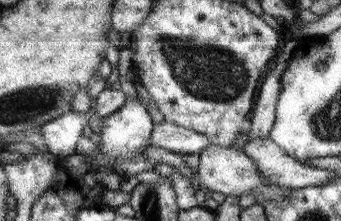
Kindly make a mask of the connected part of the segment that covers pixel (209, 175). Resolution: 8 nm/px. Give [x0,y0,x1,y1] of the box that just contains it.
[198,145,289,203]

